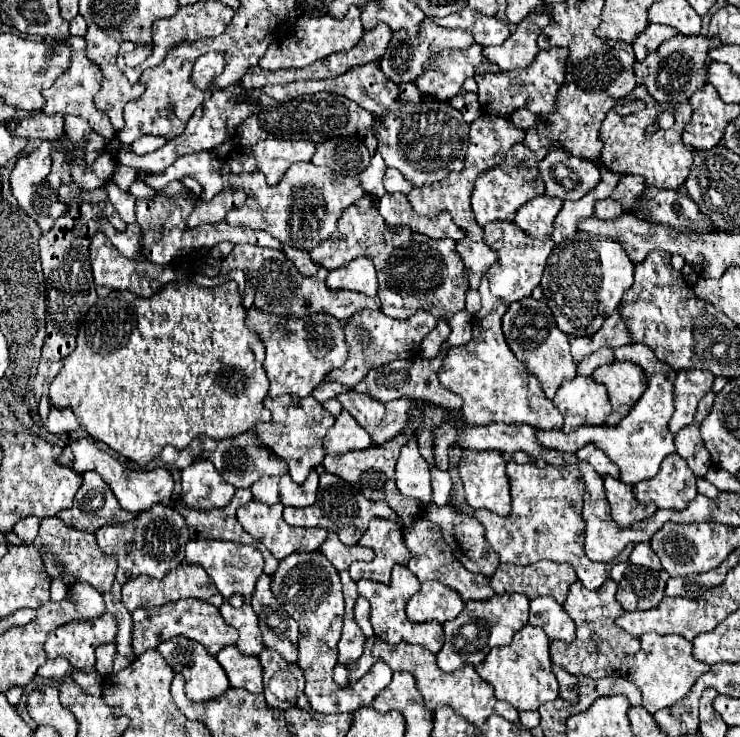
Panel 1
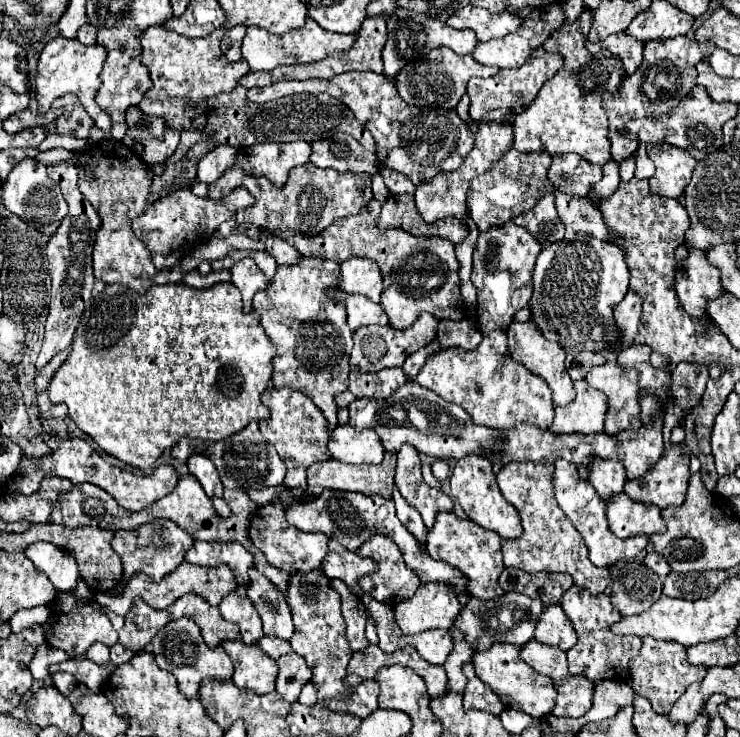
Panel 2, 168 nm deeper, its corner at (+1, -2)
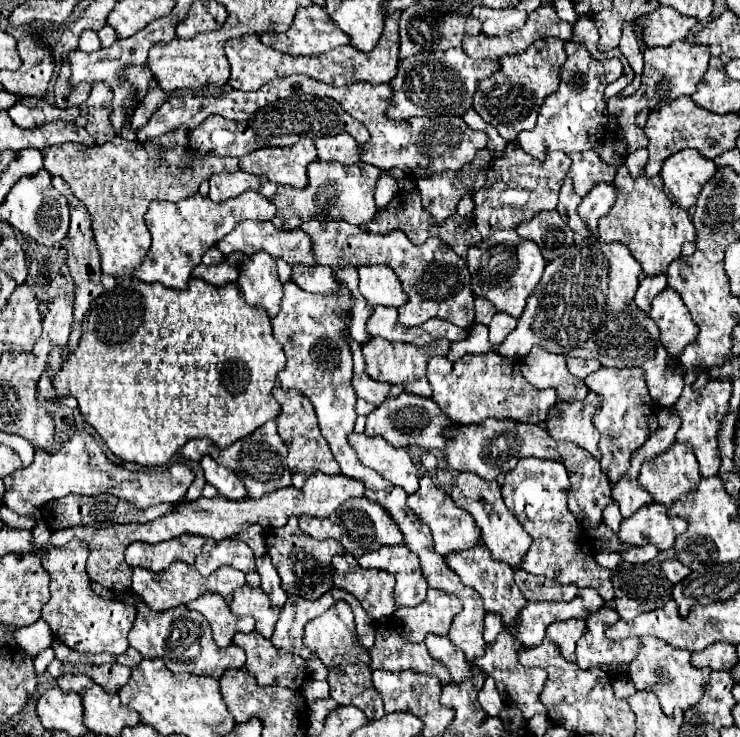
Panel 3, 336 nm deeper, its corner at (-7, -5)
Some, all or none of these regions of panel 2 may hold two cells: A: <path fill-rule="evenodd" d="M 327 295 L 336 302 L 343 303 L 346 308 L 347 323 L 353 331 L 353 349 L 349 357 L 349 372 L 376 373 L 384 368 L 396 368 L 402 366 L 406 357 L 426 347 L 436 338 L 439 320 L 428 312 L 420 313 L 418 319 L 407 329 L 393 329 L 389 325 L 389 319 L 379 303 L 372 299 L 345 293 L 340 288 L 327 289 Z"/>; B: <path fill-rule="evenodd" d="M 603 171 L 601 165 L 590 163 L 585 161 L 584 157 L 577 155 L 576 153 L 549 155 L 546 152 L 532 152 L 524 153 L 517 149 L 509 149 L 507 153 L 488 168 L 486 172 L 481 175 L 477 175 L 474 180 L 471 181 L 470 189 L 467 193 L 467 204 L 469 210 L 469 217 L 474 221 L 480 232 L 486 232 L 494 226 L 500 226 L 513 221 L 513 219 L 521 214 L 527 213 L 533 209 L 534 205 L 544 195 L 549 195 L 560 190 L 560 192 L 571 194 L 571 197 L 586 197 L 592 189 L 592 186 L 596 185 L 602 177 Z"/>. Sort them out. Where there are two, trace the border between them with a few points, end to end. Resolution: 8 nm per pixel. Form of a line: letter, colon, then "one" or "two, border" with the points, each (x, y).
A: two, border (388, 325), (365, 324), (359, 326), (353, 332)
B: two, border (551, 156), (546, 176), (554, 190)

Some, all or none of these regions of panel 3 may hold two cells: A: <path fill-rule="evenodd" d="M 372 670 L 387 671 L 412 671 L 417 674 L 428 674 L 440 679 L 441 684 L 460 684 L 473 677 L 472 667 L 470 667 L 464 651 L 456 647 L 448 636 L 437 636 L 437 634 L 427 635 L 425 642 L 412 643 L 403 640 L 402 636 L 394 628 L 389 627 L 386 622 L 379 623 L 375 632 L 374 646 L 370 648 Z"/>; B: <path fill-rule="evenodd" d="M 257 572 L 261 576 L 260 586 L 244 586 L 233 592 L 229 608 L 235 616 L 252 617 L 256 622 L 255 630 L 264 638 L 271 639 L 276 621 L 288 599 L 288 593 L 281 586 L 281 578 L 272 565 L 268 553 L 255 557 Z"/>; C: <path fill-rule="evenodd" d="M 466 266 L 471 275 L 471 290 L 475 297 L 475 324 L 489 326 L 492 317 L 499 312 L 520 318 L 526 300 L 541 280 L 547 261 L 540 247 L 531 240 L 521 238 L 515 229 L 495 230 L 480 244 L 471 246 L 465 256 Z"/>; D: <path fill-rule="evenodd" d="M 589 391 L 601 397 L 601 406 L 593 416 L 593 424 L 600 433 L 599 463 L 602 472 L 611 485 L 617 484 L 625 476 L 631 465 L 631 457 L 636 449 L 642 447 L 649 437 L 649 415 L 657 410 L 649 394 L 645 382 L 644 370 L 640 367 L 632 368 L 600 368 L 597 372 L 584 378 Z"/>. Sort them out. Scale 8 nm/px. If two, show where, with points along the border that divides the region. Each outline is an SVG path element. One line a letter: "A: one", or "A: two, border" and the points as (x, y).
A: two, border (425, 642), (429, 655), (440, 661), (449, 671), (451, 682)
B: two, border (259, 586), (268, 598), (280, 609)
C: two, border (475, 297), (480, 296), (487, 299), (497, 312)
D: one

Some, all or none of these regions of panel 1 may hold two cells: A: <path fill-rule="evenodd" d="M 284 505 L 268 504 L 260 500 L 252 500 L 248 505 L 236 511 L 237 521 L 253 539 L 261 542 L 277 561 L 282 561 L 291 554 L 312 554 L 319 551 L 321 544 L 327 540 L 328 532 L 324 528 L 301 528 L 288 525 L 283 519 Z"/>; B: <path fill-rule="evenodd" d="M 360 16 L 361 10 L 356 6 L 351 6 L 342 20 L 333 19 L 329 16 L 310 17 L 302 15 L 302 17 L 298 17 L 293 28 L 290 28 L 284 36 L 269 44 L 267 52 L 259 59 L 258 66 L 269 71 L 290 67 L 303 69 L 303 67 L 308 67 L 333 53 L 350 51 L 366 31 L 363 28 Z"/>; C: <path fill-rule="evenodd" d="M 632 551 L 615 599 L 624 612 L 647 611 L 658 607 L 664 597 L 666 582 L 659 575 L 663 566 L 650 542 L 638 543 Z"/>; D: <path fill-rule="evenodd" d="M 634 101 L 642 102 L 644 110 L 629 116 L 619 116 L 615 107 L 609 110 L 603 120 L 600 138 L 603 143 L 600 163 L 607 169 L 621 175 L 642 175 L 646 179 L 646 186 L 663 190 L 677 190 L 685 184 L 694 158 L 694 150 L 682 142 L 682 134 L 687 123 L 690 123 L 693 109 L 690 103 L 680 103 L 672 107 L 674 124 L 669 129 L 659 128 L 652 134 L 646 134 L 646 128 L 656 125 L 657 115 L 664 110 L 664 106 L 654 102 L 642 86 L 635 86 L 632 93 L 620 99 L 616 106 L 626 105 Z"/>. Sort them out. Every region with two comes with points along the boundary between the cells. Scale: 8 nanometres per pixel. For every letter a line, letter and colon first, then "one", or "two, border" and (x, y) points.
A: one
B: one
C: two, border (629, 563), (647, 566), (658, 572)
D: one

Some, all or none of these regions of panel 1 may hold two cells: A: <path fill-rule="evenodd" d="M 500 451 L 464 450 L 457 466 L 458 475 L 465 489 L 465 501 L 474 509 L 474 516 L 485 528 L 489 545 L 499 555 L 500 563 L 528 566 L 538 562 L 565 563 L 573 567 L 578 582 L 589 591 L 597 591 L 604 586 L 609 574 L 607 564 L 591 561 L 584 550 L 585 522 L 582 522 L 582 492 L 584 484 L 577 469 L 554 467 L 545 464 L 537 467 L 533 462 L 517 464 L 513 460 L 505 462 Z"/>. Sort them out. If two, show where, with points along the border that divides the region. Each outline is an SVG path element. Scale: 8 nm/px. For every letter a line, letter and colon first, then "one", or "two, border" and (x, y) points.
A: two, border (507, 462), (505, 474), (511, 498), (510, 513), (502, 516), (488, 509), (475, 510)

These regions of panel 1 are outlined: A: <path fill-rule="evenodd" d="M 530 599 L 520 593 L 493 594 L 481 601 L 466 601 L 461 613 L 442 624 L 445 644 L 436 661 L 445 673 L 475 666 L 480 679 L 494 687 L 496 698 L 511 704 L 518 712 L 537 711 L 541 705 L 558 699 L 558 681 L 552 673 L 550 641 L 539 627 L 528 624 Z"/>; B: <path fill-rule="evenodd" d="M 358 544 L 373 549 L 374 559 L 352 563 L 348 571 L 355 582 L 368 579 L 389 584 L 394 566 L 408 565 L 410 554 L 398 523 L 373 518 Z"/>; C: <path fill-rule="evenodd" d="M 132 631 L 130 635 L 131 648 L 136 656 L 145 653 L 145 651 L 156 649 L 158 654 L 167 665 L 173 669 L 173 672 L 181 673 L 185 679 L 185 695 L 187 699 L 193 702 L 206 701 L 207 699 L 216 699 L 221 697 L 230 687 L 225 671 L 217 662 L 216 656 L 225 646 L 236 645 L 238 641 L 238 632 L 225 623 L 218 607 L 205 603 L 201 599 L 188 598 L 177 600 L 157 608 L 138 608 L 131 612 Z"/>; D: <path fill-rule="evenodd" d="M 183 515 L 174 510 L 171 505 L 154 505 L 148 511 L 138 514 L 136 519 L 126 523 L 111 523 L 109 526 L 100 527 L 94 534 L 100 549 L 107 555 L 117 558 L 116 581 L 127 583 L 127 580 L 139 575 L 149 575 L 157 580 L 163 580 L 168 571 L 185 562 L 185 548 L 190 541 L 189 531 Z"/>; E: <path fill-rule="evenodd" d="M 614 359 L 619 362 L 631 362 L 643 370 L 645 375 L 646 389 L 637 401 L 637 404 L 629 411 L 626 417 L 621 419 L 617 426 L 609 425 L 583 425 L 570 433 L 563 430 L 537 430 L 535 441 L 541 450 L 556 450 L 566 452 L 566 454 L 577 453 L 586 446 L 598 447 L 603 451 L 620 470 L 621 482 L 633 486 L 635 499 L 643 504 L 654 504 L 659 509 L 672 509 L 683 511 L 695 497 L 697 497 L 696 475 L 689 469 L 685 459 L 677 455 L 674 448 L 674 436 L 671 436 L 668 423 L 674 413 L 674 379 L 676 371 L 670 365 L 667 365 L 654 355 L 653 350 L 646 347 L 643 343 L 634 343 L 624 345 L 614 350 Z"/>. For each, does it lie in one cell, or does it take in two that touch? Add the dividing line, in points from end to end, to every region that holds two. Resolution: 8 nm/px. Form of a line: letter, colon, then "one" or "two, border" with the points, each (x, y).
A: two, border (528, 624), (525, 624), (508, 644), (495, 646), (475, 666)
B: one
C: two, border (156, 648), (163, 640), (173, 635), (181, 634), (196, 639), (215, 656)
D: one
E: two, border (674, 451), (660, 463), (655, 474), (650, 478), (640, 480), (633, 486)

